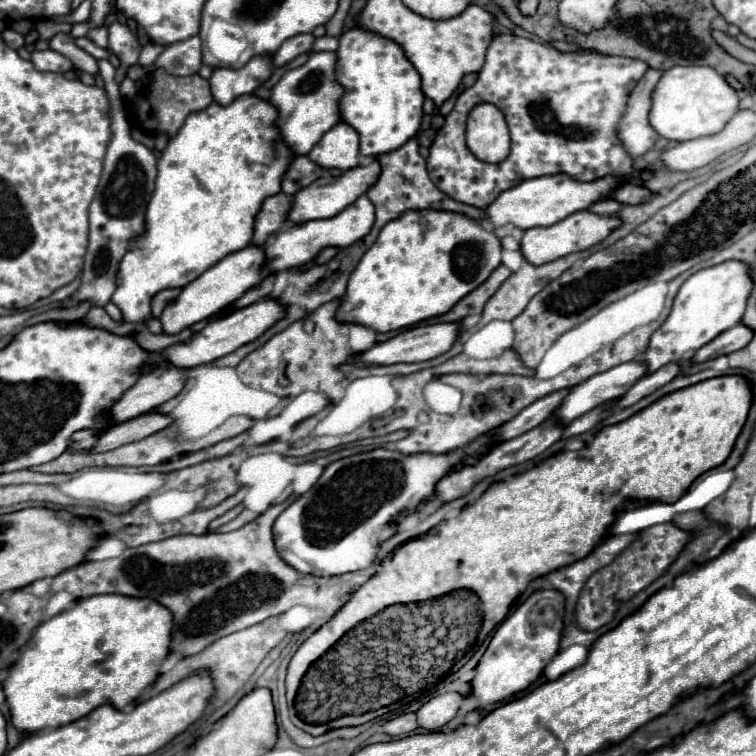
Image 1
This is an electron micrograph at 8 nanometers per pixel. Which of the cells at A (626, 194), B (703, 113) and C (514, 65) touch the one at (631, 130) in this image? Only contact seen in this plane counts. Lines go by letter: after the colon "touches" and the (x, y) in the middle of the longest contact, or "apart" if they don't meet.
A: apart
B: touches (651, 106)
C: touches (622, 117)

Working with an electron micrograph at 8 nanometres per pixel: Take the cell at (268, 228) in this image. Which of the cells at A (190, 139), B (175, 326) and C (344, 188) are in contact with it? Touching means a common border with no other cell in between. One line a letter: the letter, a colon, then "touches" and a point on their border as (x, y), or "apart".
A: touches (258, 213)
B: touches (258, 245)
C: touches (289, 209)

